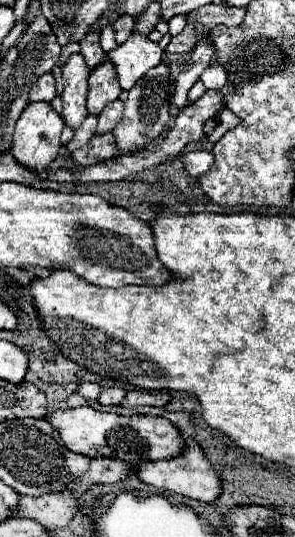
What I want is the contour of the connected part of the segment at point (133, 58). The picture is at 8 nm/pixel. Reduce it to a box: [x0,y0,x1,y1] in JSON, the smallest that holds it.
[108,32,164,90]

